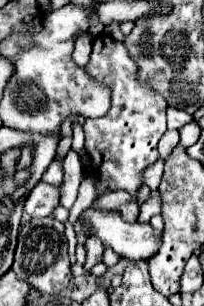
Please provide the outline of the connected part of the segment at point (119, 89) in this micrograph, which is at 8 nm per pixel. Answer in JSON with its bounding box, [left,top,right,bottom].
[80,34,166,222]

